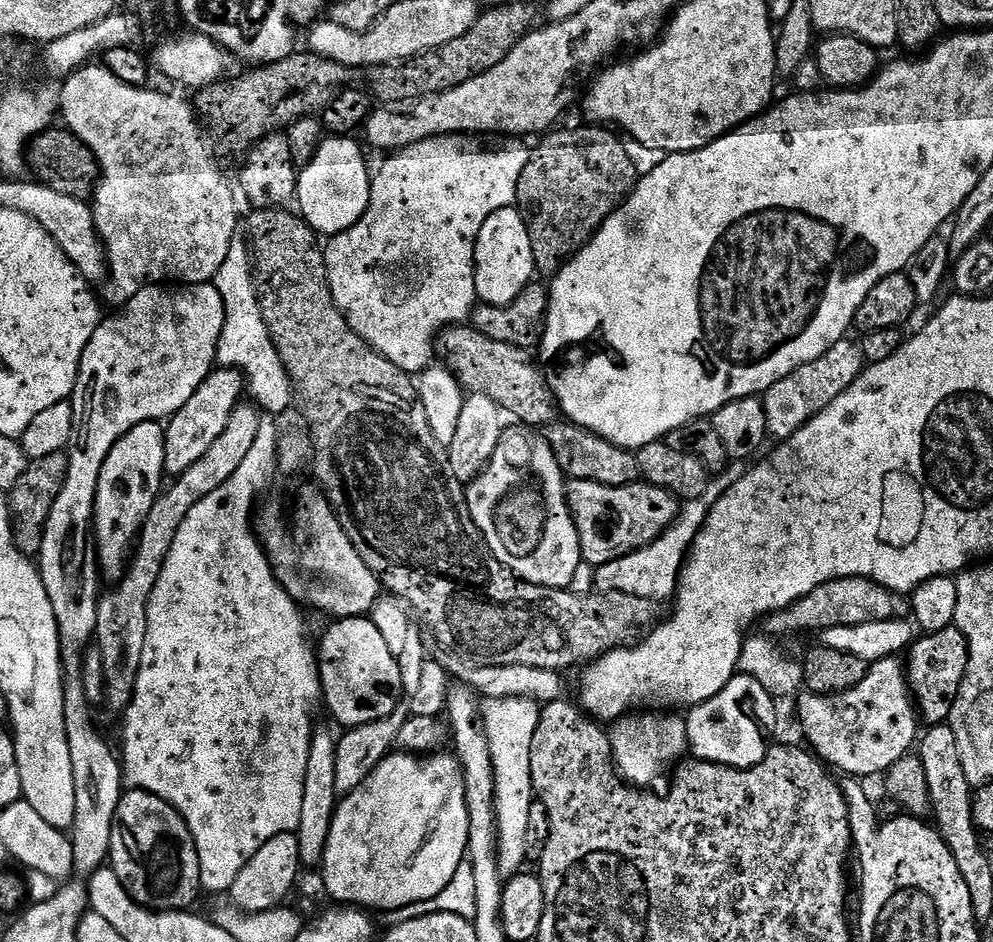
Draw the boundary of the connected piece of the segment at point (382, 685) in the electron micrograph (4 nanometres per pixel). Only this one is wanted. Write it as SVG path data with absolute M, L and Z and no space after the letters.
M367 615L337 619L332 625L320 648L318 646L318 667L325 699L329 700L337 722L348 728L360 728L363 724L372 724L375 720L394 715L400 699L405 699L406 693L397 653L392 652L386 644L386 638L382 638L382 630L378 630L378 626Z

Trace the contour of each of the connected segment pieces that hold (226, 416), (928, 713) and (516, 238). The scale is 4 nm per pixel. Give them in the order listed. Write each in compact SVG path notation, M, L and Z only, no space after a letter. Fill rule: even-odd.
M218 368L209 373L186 406L176 412L165 427L164 469L167 475L178 478L214 446L229 425L233 411L243 397L243 390L245 393L246 378L239 369Z
M953 626L921 635L907 649L906 675L908 690L918 709L918 716L925 725L943 724L954 710L954 702L960 693L962 678L968 665L968 640Z
M513 206L490 214L490 218L486 218L486 222L482 226L479 239L476 240L477 297L485 305L505 308L507 304L514 302L514 298L518 298L518 294L522 294L526 285L533 283L536 275L536 258L532 253L532 235L528 232L528 221L525 213L519 207Z

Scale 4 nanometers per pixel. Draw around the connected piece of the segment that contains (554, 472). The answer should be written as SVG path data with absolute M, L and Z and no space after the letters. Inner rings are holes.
M505 431L500 445L494 451L488 465L466 488L466 499L470 518L475 522L483 543L491 546L492 553L500 558L501 565L507 566L513 573L529 583L541 584L547 588L568 588L576 576L576 567L581 567L580 539L576 523L572 520L572 511L568 509L566 495L566 474L560 468L558 458L552 453L547 439L540 440L531 431ZM520 472L532 479L532 484L524 484L508 500L508 512L517 516L528 527L528 532L536 536L536 556L511 556L504 552L503 544L512 548L516 540L512 535L516 528L512 524L500 524L496 528L496 519L500 516L500 499L511 488L520 484Z

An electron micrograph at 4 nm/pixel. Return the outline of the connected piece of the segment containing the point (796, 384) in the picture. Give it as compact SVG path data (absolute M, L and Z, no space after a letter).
M845 338L833 344L830 350L826 350L822 358L814 358L814 362L798 366L798 370L786 374L786 378L774 382L774 386L770 386L762 396L769 437L773 441L776 439L776 442L783 442L798 434L798 430L802 430L802 426L806 426L810 418L826 410L826 406L830 406L830 402L838 398L838 394L847 390L860 377L865 367L863 350L852 338Z

